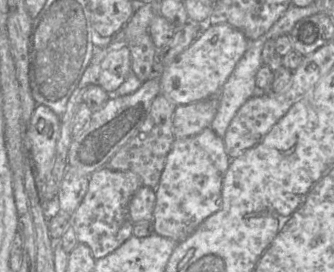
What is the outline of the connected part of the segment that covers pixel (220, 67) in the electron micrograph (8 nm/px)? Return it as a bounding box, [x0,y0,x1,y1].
[157,24,249,105]

